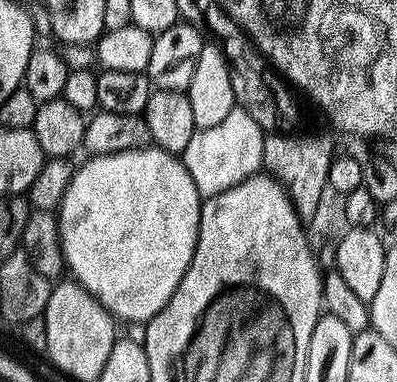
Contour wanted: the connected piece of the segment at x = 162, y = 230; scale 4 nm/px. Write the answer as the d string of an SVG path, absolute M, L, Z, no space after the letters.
M156 145L142 147L140 151L124 151L114 155L98 155L86 158L82 167L78 166L73 175L73 181L59 208L59 226L61 229L61 248L65 254L68 270L73 271L72 278L85 287L106 307L118 320L142 319L148 321L158 315L163 305L175 293L179 281L185 275L189 262L197 248L197 230L201 224L201 205L203 197L197 192L191 173L187 173L184 162L176 154L162 151Z

